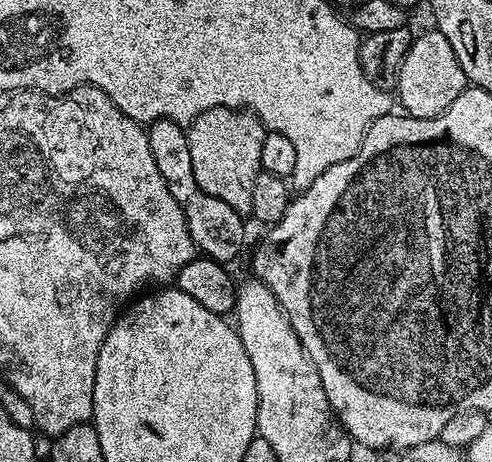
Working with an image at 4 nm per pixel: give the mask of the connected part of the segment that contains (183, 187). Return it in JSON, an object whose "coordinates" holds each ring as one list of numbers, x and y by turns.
{"coordinates":[[157,120,147,128,149,150,153,150,153,162,157,162,157,170,161,170,161,178,169,186,169,194,177,198,177,206,187,219,189,234,193,238,196,249,209,260,227,266,230,260,239,256,243,243,247,240,247,228,243,225,244,217,229,202,221,202,221,198,213,198,213,194,205,194,201,186,197,186,197,178,193,178,193,158,189,158,189,142,187,133,172,120]]}

